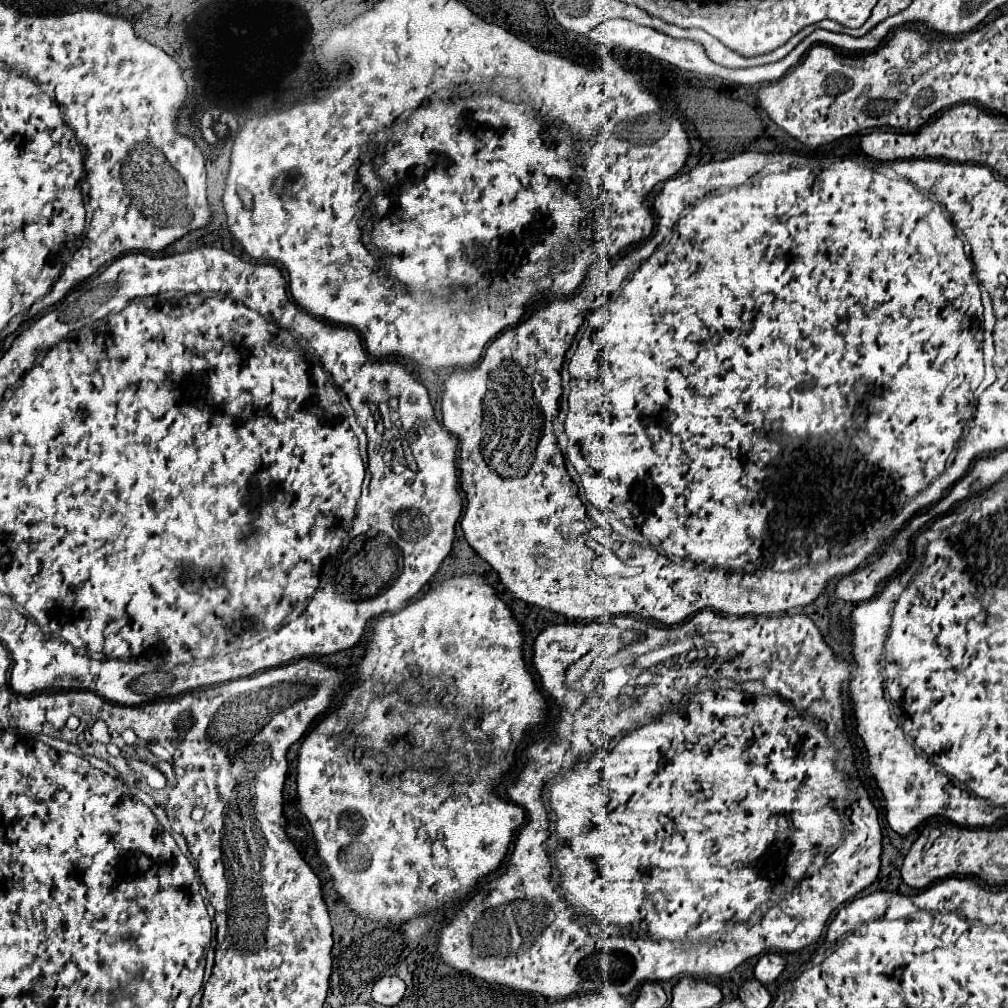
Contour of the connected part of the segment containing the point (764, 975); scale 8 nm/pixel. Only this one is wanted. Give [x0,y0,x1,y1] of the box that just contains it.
[755,952,785,984]

